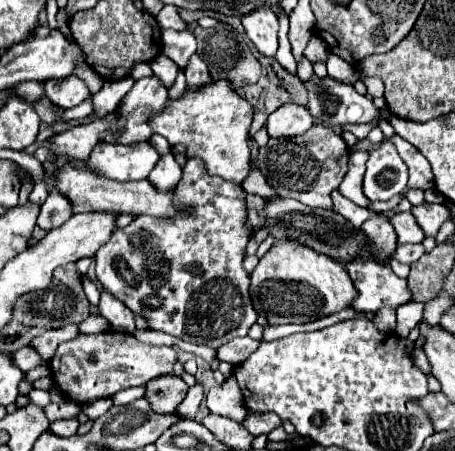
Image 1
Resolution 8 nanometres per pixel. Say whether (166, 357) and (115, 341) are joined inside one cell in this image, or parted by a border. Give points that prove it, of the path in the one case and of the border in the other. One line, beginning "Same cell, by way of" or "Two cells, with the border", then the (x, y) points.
Same cell, by way of (140, 354)

